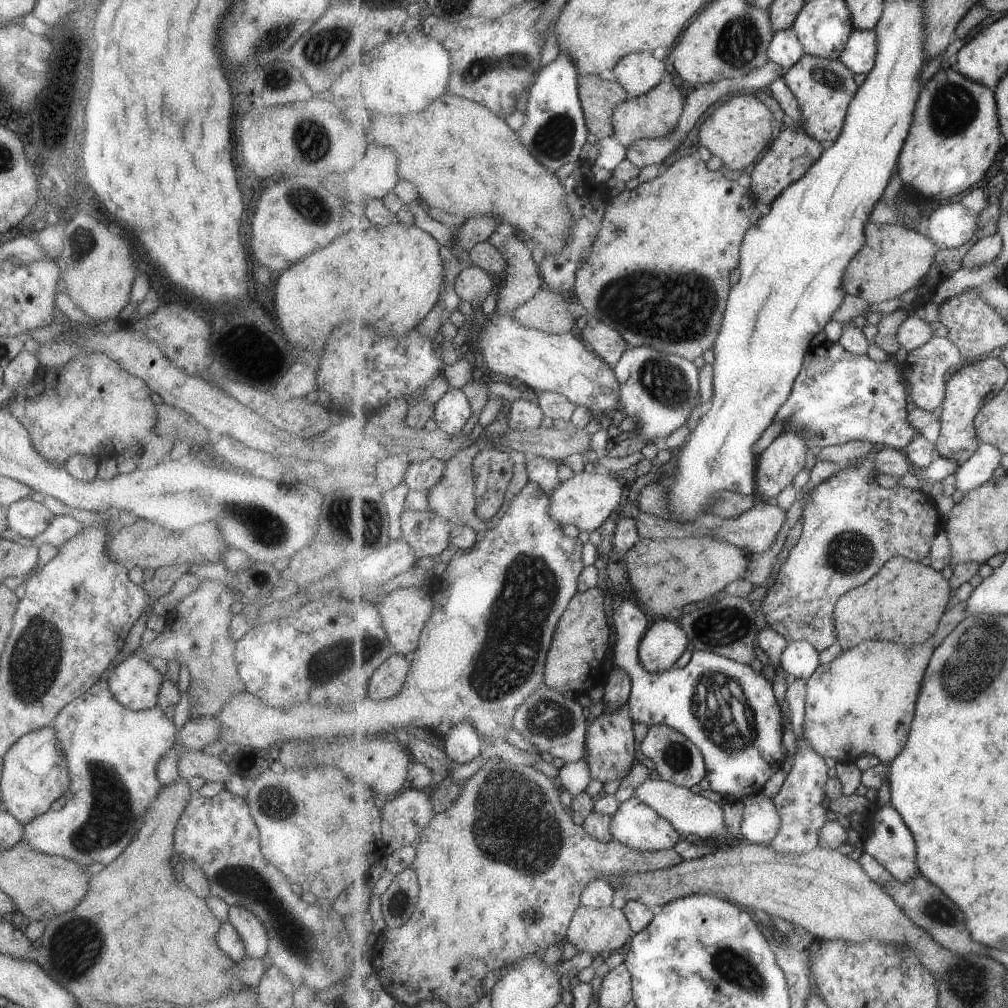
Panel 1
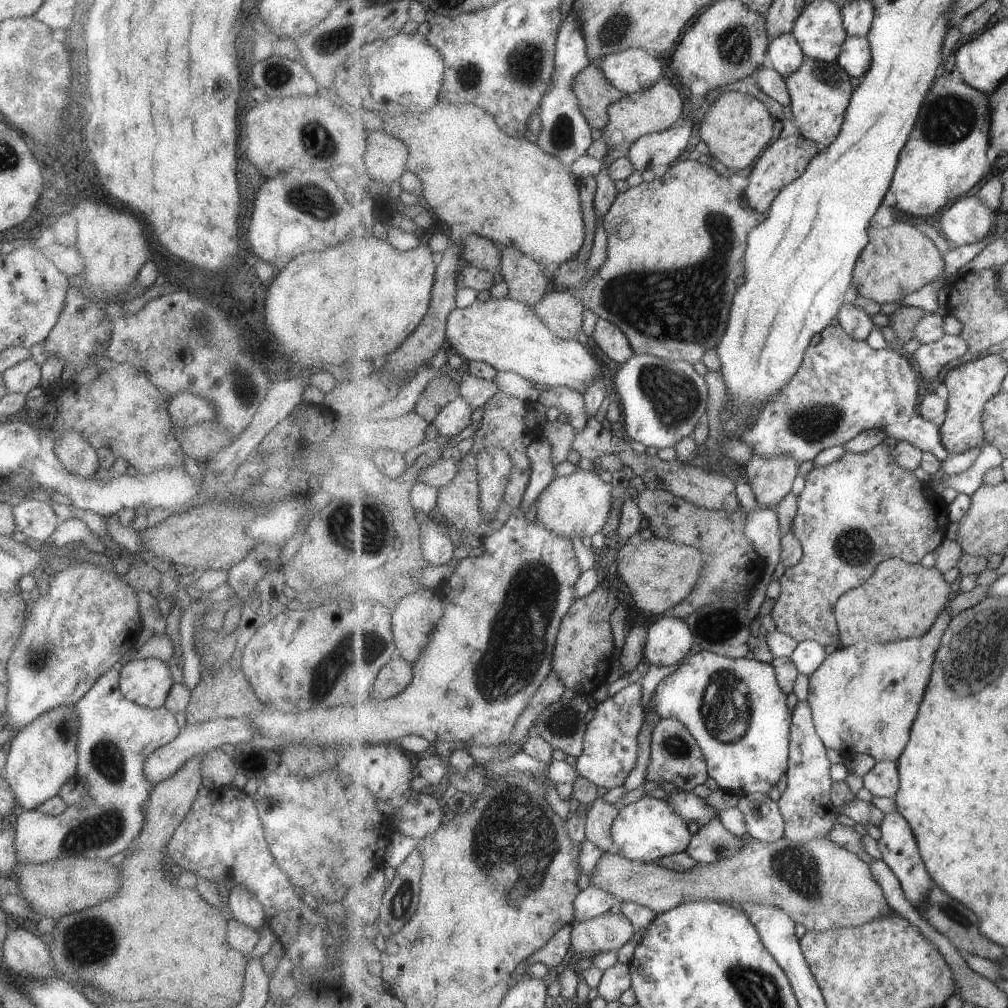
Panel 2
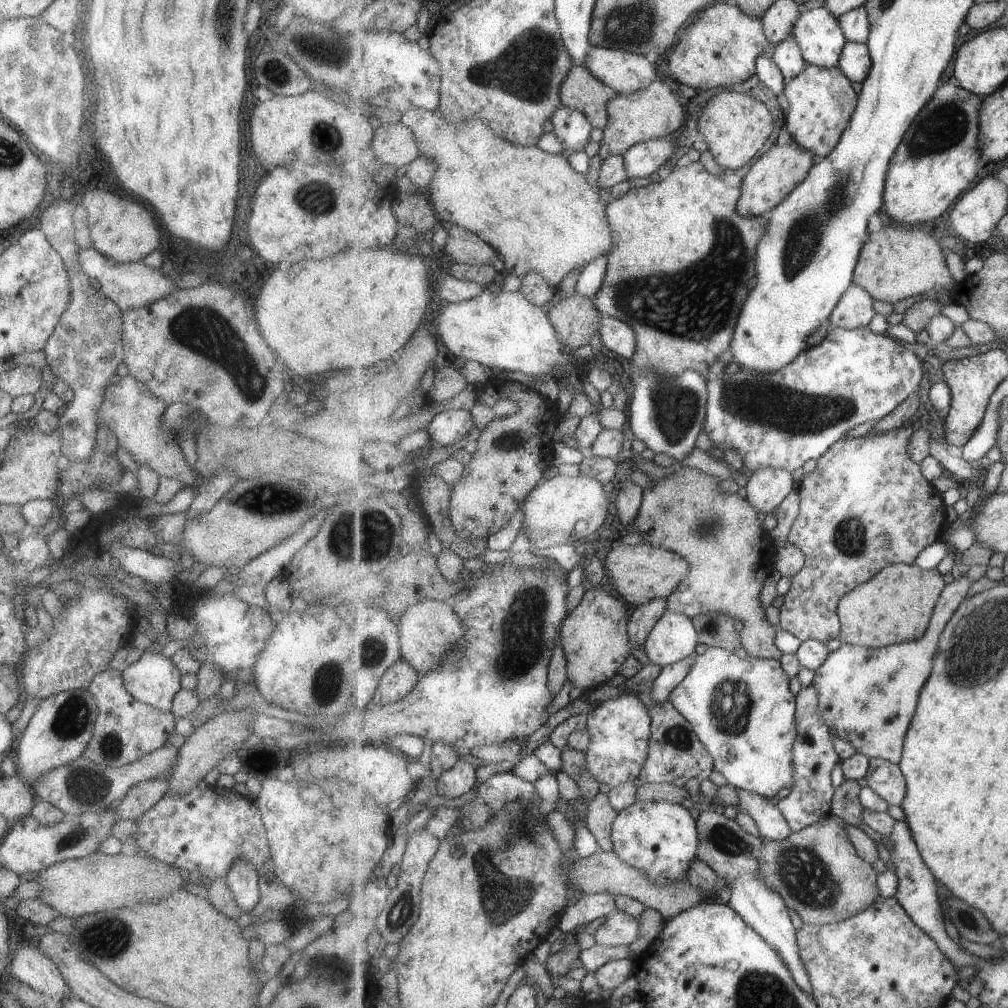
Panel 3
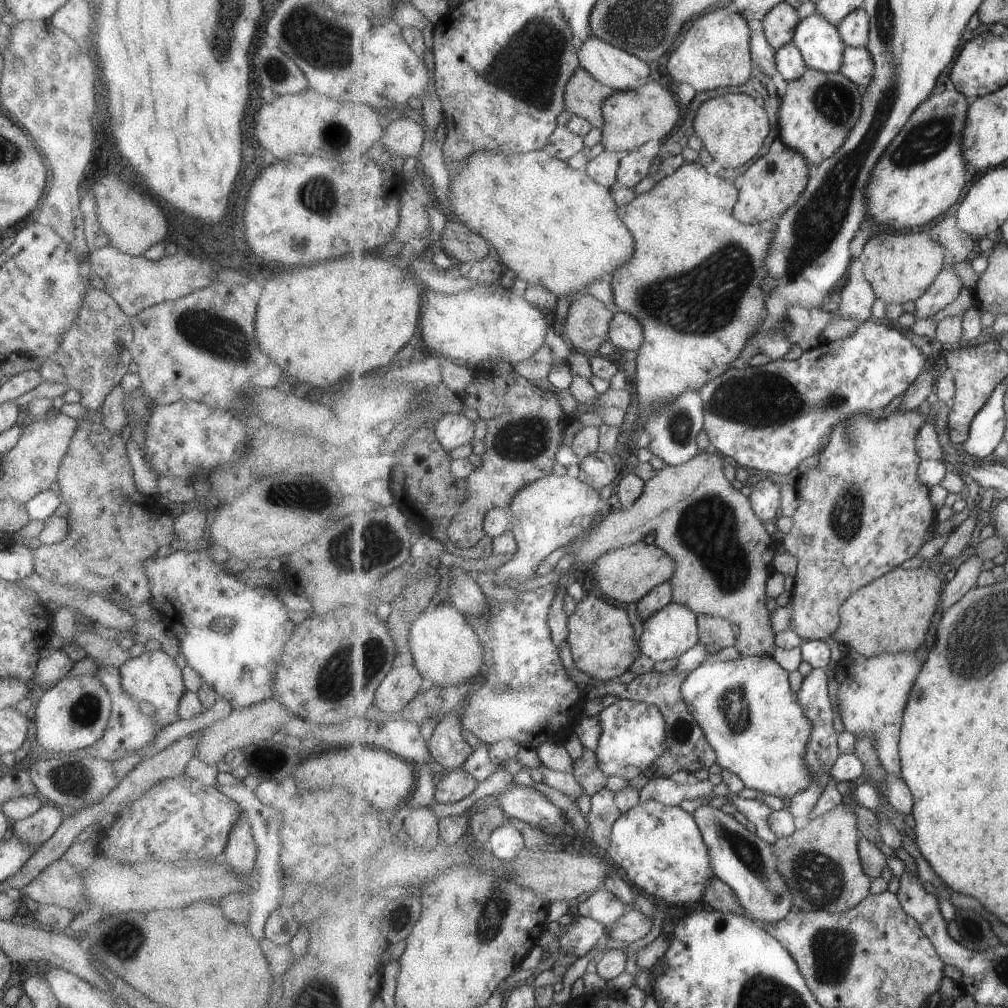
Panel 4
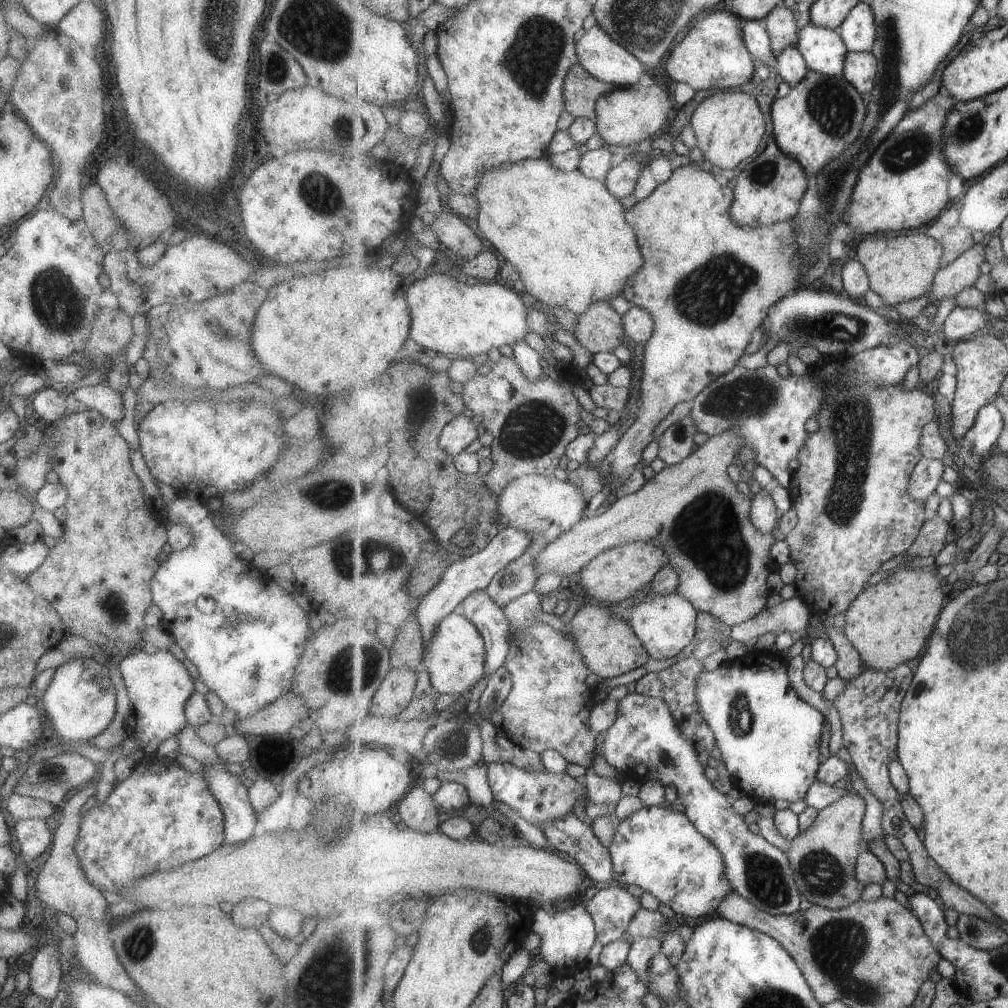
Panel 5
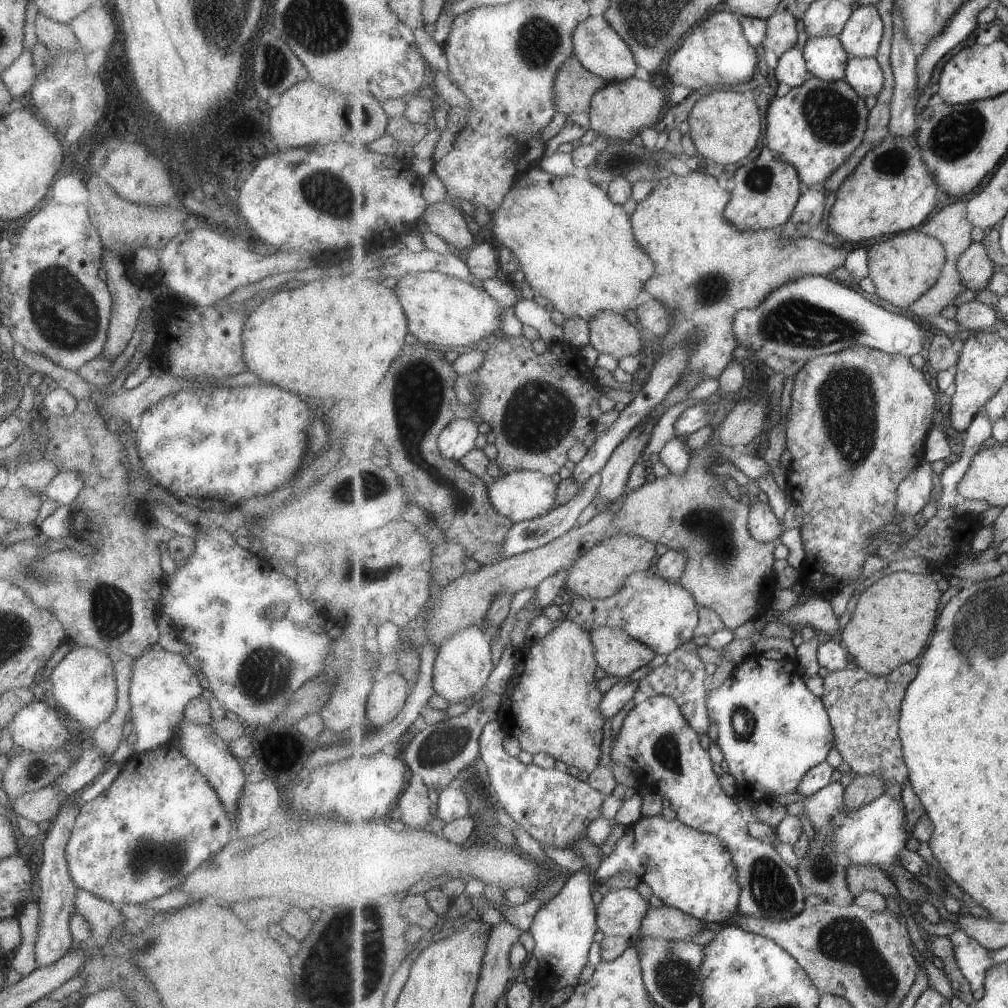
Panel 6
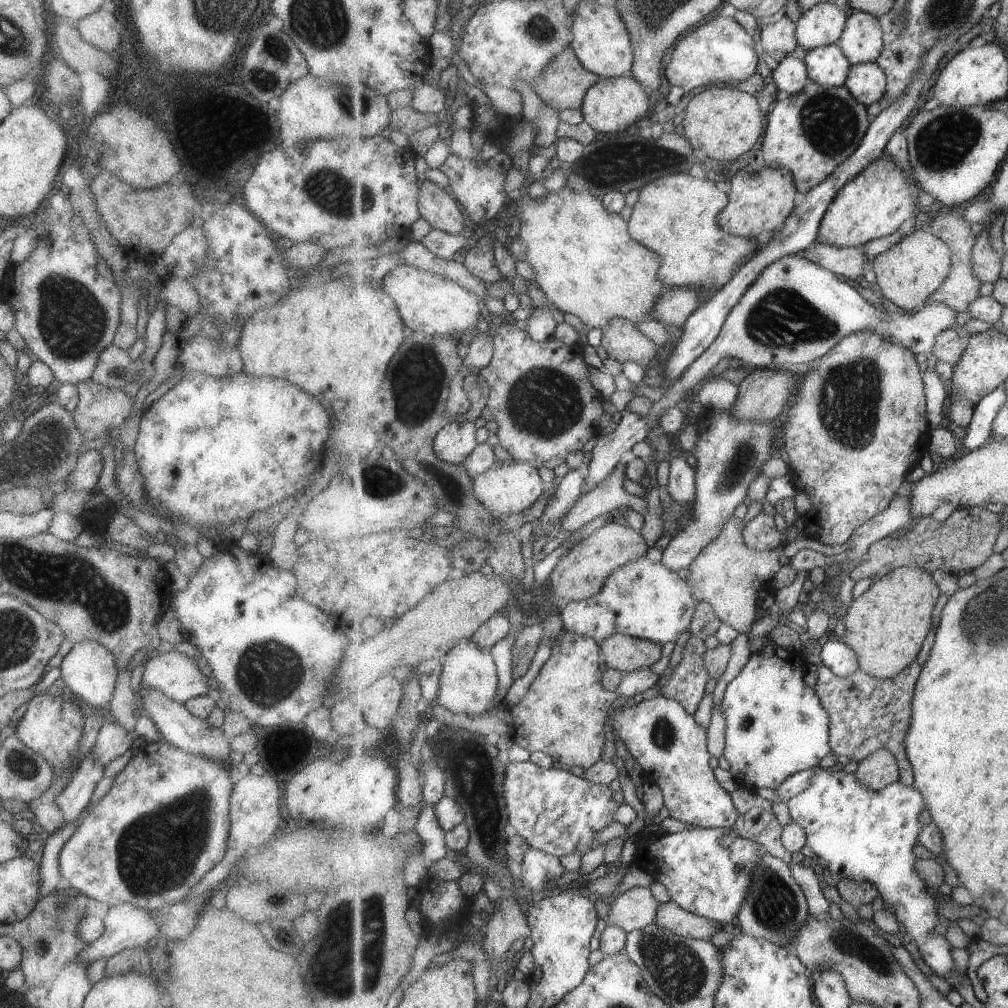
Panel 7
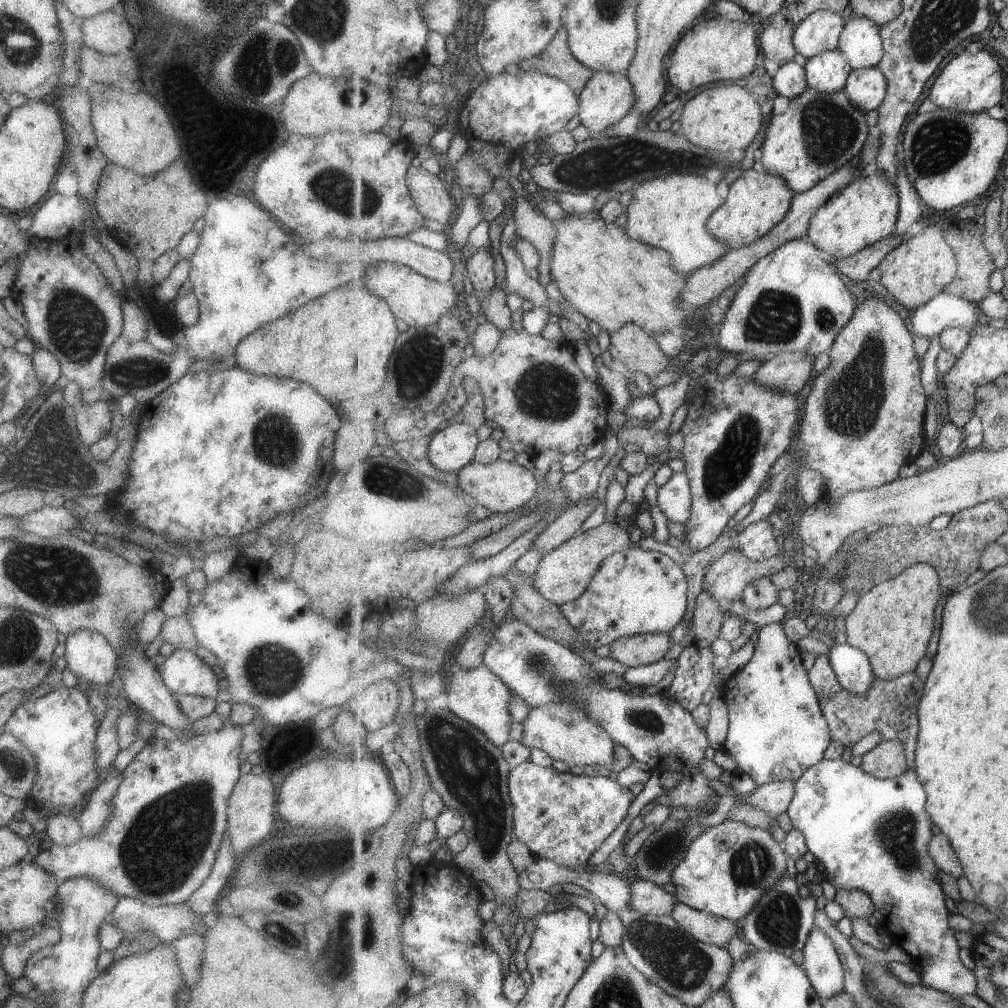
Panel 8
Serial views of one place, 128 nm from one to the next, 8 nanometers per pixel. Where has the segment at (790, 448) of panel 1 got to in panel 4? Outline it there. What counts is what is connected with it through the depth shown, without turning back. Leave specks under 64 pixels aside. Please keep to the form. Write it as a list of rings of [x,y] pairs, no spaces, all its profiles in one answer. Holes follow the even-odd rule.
[[[765,478],[750,487],[748,497],[752,501],[753,511],[761,520],[774,522],[781,515],[783,484]]]

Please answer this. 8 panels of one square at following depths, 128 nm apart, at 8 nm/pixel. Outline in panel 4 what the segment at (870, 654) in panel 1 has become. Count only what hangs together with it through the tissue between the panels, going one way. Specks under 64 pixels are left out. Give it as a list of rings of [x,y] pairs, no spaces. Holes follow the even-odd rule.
[[[970,553],[969,558],[959,566],[956,575],[944,587],[935,622],[939,622],[949,607],[955,605],[960,598],[977,586],[979,575],[984,571],[983,561],[979,555]],[[842,646],[839,661],[834,670],[829,671],[833,691],[839,696],[839,709],[842,711],[845,730],[855,737],[863,733],[876,734],[877,750],[889,775],[902,776],[900,738],[904,712],[923,668],[924,662],[919,660],[916,653],[867,657],[848,646]]]

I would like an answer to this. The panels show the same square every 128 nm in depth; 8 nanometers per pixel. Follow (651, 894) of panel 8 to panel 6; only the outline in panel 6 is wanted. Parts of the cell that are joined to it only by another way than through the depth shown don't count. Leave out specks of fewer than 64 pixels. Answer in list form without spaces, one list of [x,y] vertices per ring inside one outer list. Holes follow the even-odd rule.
[[[611,890],[600,898],[597,928],[604,936],[624,936],[634,942],[642,934],[642,922],[651,907],[639,890]]]

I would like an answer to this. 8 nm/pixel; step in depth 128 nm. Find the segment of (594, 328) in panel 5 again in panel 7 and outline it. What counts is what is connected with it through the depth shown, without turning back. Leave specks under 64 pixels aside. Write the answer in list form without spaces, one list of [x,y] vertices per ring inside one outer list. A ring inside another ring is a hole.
[[[616,318],[602,331],[601,345],[607,349],[609,357],[623,366],[637,363],[646,368],[653,358],[657,358],[657,344],[647,338],[633,321]]]

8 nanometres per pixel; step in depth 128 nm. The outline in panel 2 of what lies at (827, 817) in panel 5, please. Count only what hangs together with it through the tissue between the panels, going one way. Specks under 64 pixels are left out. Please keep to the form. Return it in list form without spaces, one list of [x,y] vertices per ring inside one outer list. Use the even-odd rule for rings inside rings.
[[[785,837],[769,843],[750,838],[745,847],[741,848],[741,852],[737,852],[733,858],[729,856],[713,864],[700,863],[687,872],[670,870],[655,863],[633,861],[618,853],[615,856],[602,856],[598,866],[593,870],[593,876],[590,876],[590,885],[611,892],[619,902],[636,903],[651,908],[657,915],[664,914],[678,905],[699,900],[720,901],[735,906],[744,904],[777,906],[783,908],[796,924],[803,925],[809,931],[823,932],[859,927],[877,917],[893,914],[893,908],[887,902],[883,887],[874,877],[870,864],[863,862],[857,854],[844,849],[827,837],[819,837],[805,843],[785,840]]]

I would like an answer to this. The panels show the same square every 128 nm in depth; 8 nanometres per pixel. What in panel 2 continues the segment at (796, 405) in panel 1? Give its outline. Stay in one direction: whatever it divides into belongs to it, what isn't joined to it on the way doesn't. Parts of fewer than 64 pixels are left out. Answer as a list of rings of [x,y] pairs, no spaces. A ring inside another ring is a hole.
[[[830,325],[822,333],[822,341],[816,346],[809,346],[800,371],[790,380],[786,390],[762,408],[760,418],[757,417],[754,425],[740,434],[739,441],[750,445],[753,455],[767,458],[791,455],[802,463],[813,460],[825,448],[844,446],[863,431],[881,428],[887,432],[891,442],[911,442],[924,452],[935,453],[945,463],[952,454],[943,446],[940,428],[925,420],[917,411],[917,398],[923,392],[920,373],[915,372],[900,349],[888,345],[885,349],[874,350],[867,340],[855,340],[840,325]]]

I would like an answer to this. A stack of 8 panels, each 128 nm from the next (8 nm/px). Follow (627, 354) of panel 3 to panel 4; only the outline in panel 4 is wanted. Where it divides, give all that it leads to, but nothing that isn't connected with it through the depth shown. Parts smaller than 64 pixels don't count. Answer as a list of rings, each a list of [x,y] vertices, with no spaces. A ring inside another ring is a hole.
[[[617,311],[610,327],[609,338],[617,350],[639,351],[645,341],[644,325],[635,316]]]

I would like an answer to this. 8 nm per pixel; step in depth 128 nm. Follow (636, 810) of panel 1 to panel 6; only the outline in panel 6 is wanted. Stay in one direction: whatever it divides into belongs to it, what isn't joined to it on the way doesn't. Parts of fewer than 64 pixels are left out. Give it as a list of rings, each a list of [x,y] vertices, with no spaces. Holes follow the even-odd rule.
[[[662,815],[643,817],[637,824],[627,827],[626,835],[618,842],[612,855],[602,860],[593,872],[593,878],[597,882],[605,882],[609,877],[622,872],[635,873],[663,904],[678,908],[704,922],[717,924],[733,918],[740,907],[742,888],[738,880],[738,868],[733,860],[731,849],[717,835],[691,828],[678,818],[667,822]]]

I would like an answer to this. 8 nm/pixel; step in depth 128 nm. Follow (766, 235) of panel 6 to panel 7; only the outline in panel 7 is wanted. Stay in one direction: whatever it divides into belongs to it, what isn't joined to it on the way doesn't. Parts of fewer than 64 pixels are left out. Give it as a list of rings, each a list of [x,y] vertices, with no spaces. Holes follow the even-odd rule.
[[[680,173],[680,174],[670,174],[665,175],[664,177],[658,178],[653,182],[650,182],[647,186],[644,186],[641,191],[639,198],[635,205],[633,206],[632,214],[628,220],[628,225],[630,228],[630,232],[632,237],[641,244],[644,244],[647,248],[658,252],[663,256],[664,263],[660,268],[660,279],[664,282],[665,287],[688,287],[689,285],[693,285],[696,289],[703,289],[704,292],[707,291],[710,296],[704,301],[704,304],[720,289],[727,284],[731,280],[731,277],[747,262],[746,258],[749,255],[752,255],[752,252],[755,251],[756,254],[759,252],[759,248],[761,248],[761,242],[759,239],[748,239],[745,237],[738,237],[728,233],[719,223],[718,216],[720,212],[728,205],[730,201],[729,195],[726,192],[722,192],[717,188],[717,184],[713,182],[713,180],[705,179],[697,179],[688,173]],[[816,241],[803,254],[807,260],[831,270],[837,276],[843,276],[850,280],[863,276],[864,267],[867,264],[861,245],[852,248],[837,248],[837,246],[821,244]]]

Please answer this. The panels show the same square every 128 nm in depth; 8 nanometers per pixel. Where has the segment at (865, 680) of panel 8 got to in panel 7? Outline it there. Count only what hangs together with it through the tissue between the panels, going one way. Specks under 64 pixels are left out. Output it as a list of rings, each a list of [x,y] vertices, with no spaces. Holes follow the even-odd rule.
[[[834,639],[827,642],[823,649],[821,650],[821,660],[827,668],[831,668],[831,671],[836,676],[851,676],[853,672],[858,672],[859,668],[859,658],[857,652],[848,646],[843,640]]]

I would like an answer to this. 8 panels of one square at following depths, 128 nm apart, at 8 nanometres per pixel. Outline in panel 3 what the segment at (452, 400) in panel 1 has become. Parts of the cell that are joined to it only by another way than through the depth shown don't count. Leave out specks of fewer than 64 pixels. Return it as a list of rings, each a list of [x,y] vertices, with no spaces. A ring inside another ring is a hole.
[[[441,408],[426,429],[431,440],[440,447],[459,444],[475,426],[471,412]]]

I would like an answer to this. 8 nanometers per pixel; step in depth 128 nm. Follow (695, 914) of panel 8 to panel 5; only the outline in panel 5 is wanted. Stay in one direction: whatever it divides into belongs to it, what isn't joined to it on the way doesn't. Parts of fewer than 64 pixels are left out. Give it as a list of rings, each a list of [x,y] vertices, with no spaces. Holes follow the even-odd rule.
[[[643,907],[630,922],[628,934],[637,939],[640,937],[654,936],[655,938],[664,938],[667,934],[676,933],[679,926],[685,925],[683,915],[677,915],[669,920],[659,912],[652,911]]]

